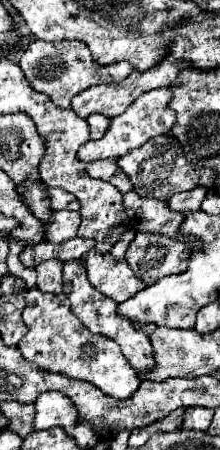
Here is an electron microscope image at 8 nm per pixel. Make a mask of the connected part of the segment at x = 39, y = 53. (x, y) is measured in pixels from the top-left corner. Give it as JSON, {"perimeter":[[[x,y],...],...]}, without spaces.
{"perimeter":[[[34,40],[28,50],[20,58],[20,68],[30,80],[32,88],[36,92],[46,94],[58,108],[70,108],[70,100],[78,94],[84,92],[86,88],[108,82],[108,80],[120,80],[126,78],[134,68],[128,62],[116,62],[106,68],[100,68],[98,62],[94,62],[90,48],[82,44],[80,40],[60,40],[60,42],[42,42]]]}

